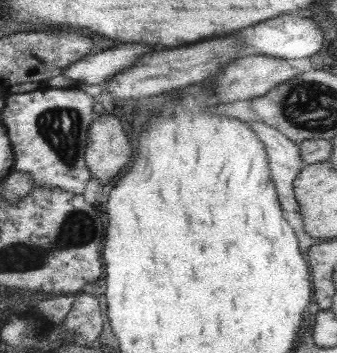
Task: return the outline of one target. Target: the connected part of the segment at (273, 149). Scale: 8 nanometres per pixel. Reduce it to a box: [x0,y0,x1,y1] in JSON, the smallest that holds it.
[247,122,305,212]

